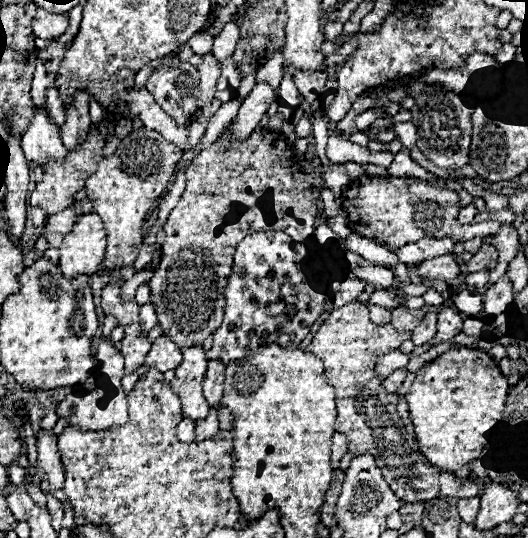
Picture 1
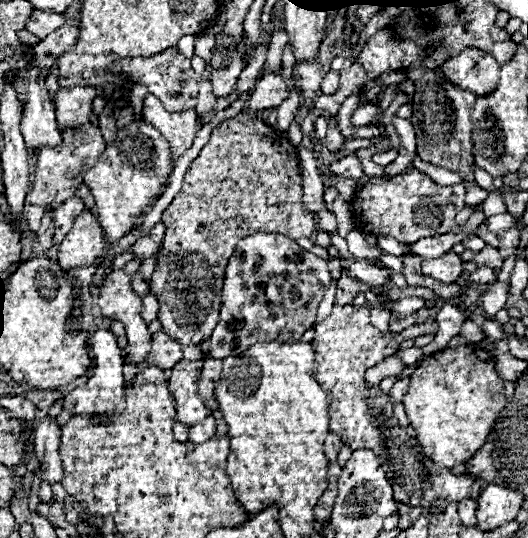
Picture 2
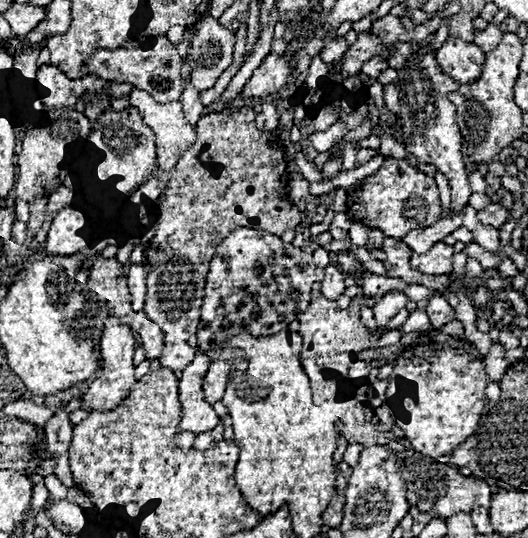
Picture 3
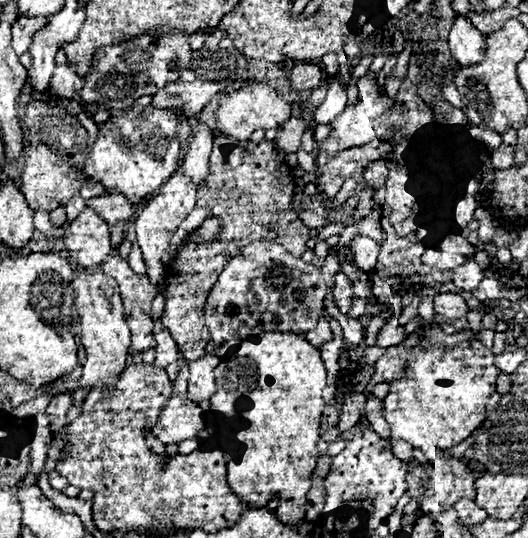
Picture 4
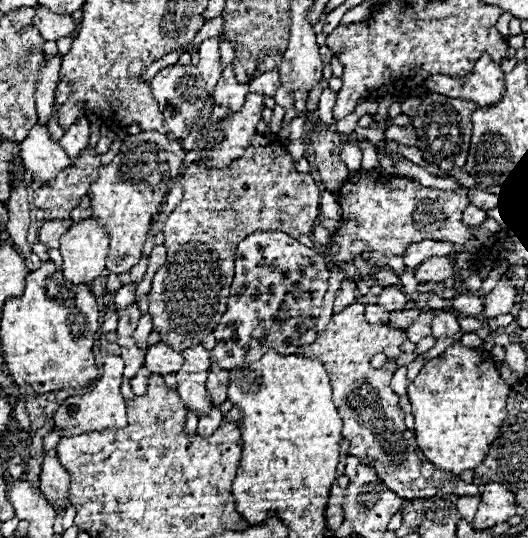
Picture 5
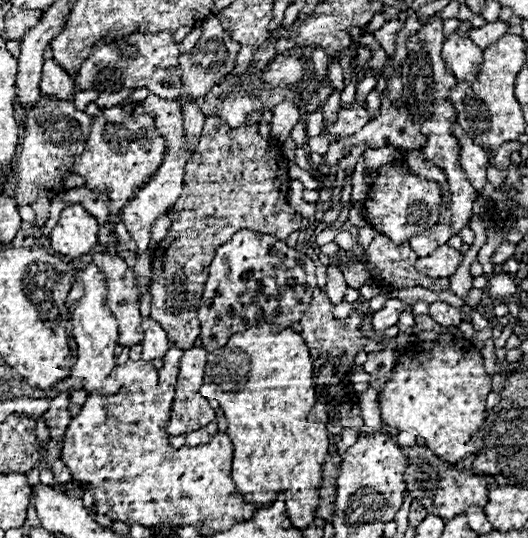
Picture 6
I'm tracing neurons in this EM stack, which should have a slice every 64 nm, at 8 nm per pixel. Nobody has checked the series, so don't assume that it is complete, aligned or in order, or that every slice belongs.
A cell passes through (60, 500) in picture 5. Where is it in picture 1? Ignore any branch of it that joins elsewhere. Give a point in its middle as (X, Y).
(50, 470)

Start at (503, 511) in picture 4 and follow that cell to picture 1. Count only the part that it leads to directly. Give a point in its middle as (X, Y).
(498, 505)

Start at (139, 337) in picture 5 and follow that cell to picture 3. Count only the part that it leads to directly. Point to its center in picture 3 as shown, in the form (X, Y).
(136, 280)

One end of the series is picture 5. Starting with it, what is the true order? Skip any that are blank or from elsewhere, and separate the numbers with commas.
5, 1, 2, 3, 6, 4

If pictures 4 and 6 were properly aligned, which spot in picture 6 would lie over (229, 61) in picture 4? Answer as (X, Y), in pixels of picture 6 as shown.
(217, 50)

